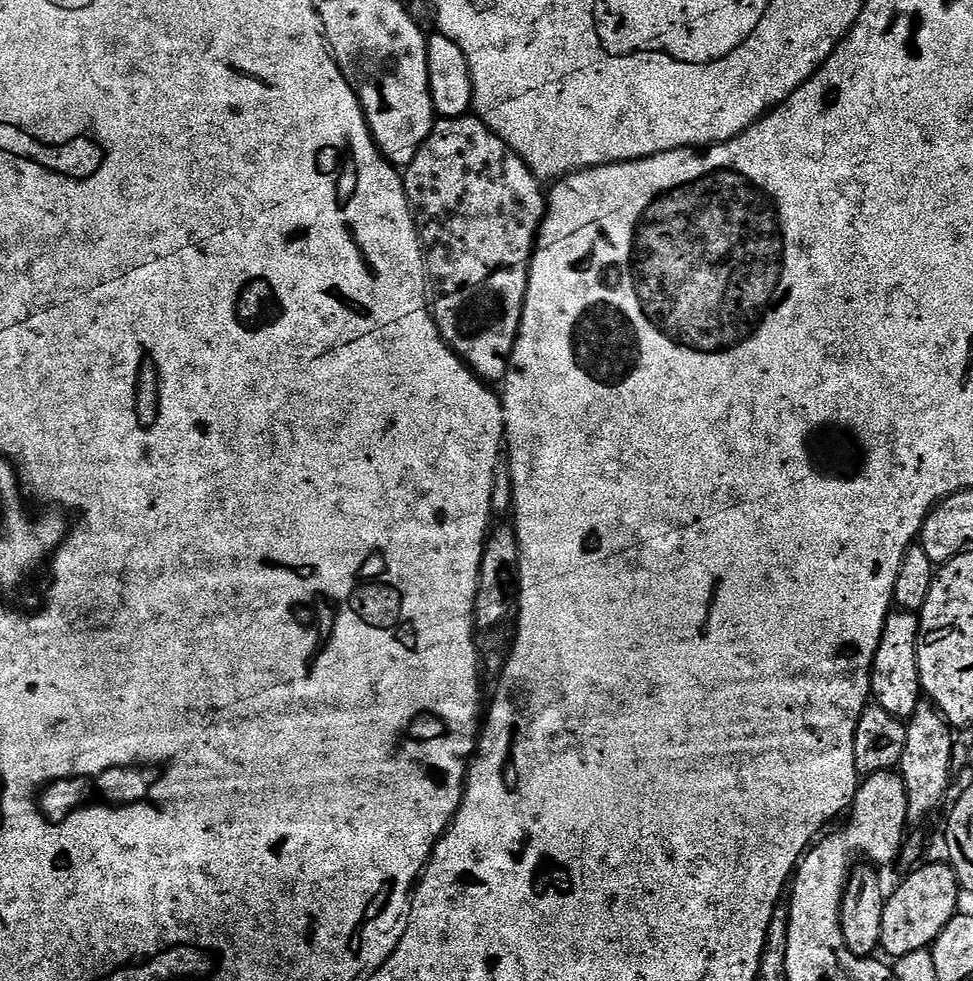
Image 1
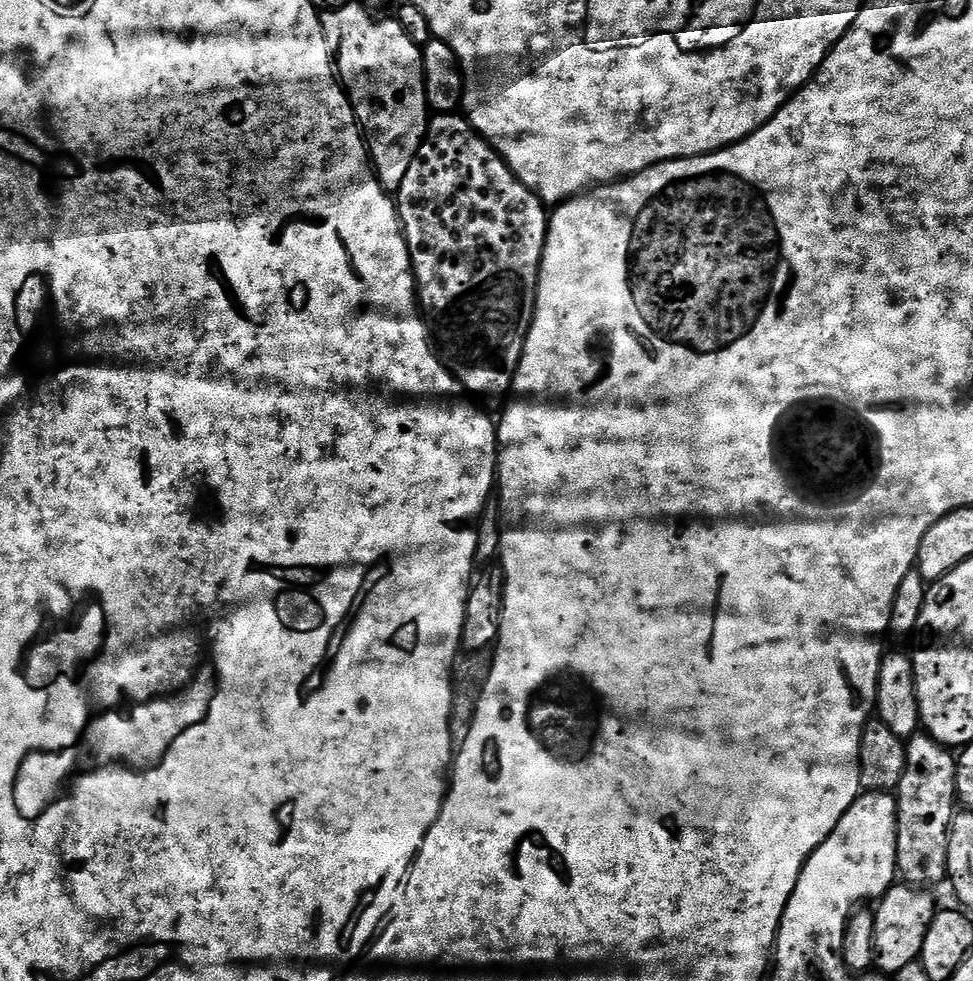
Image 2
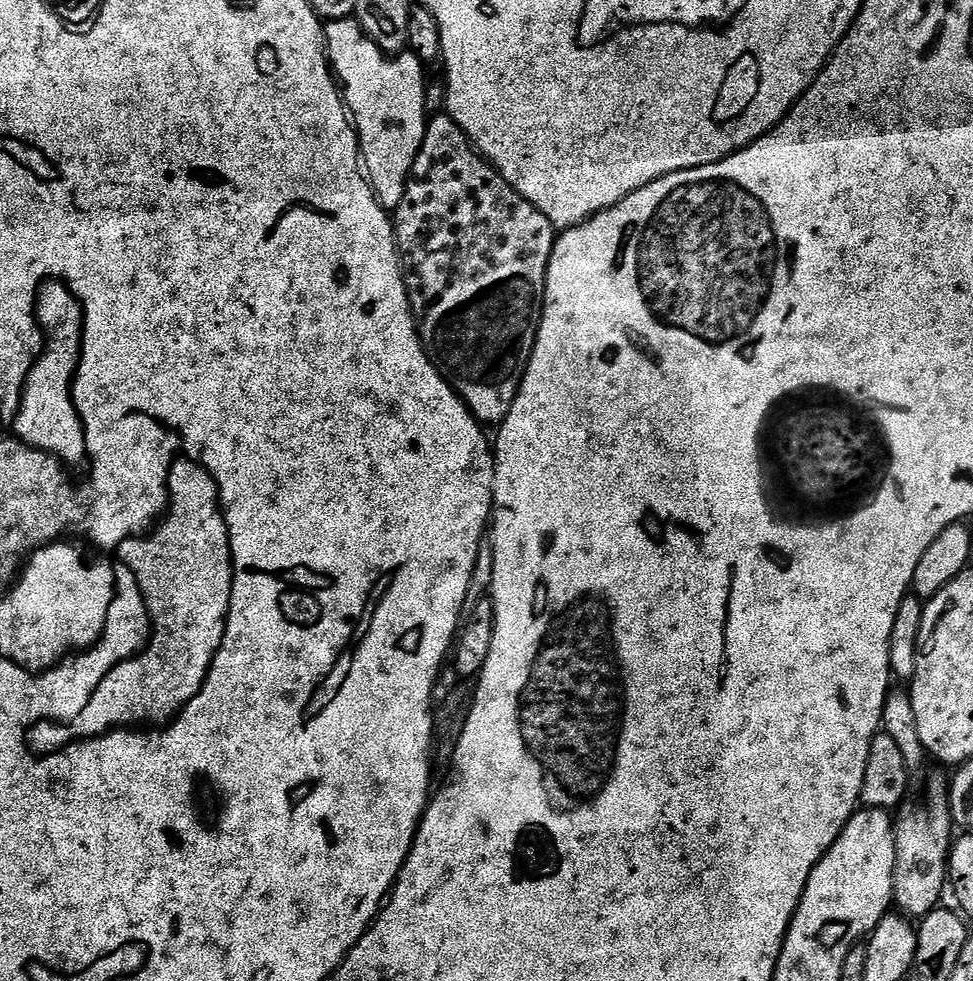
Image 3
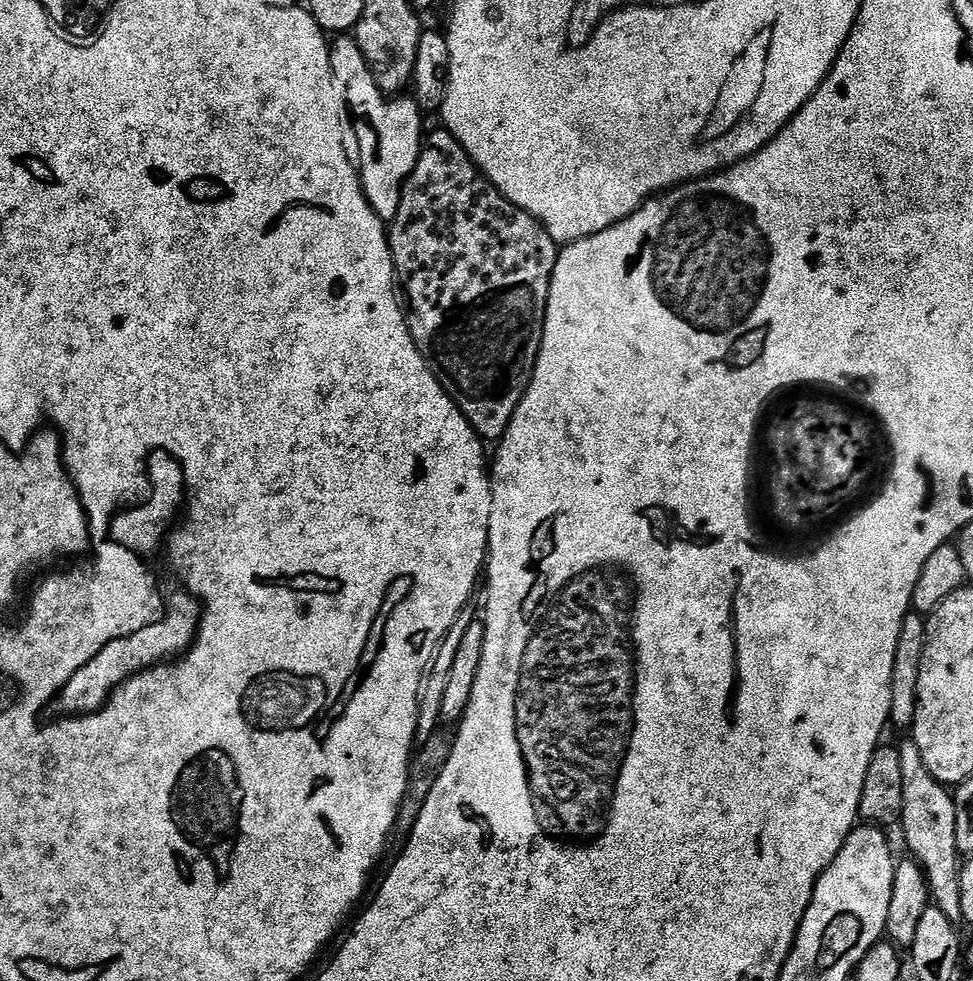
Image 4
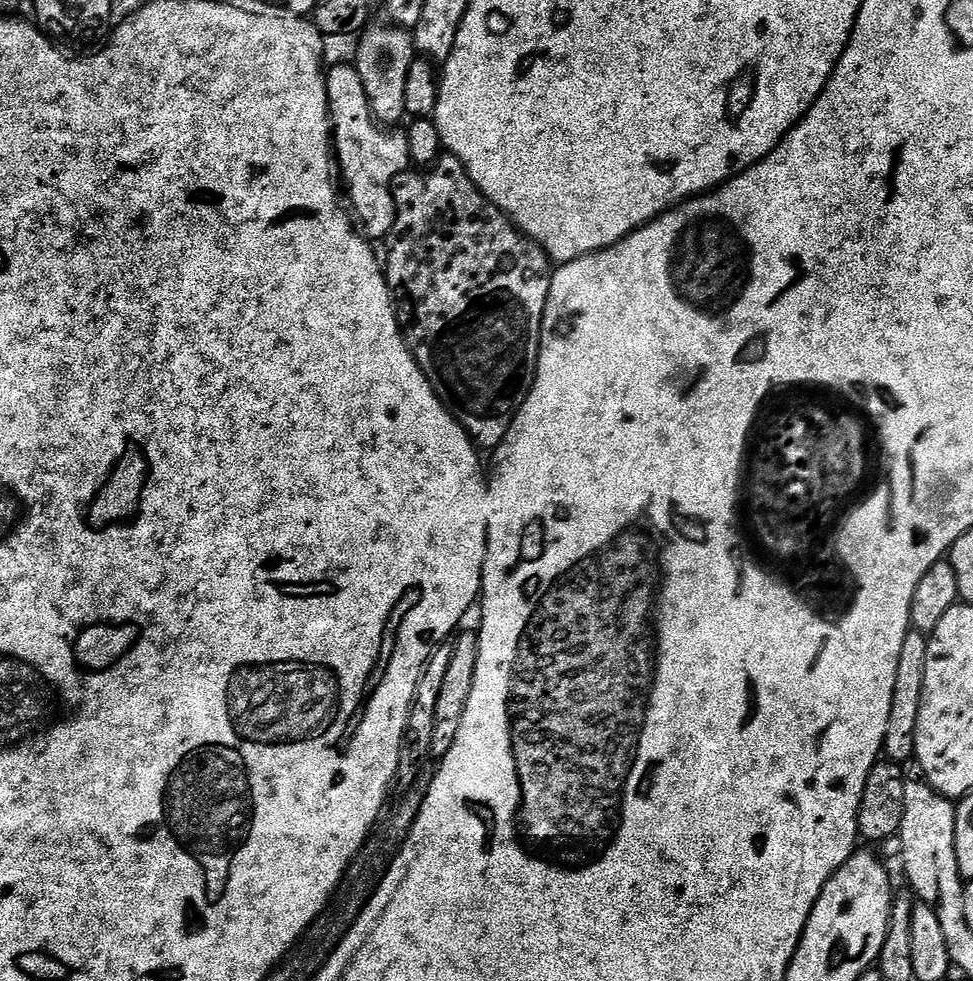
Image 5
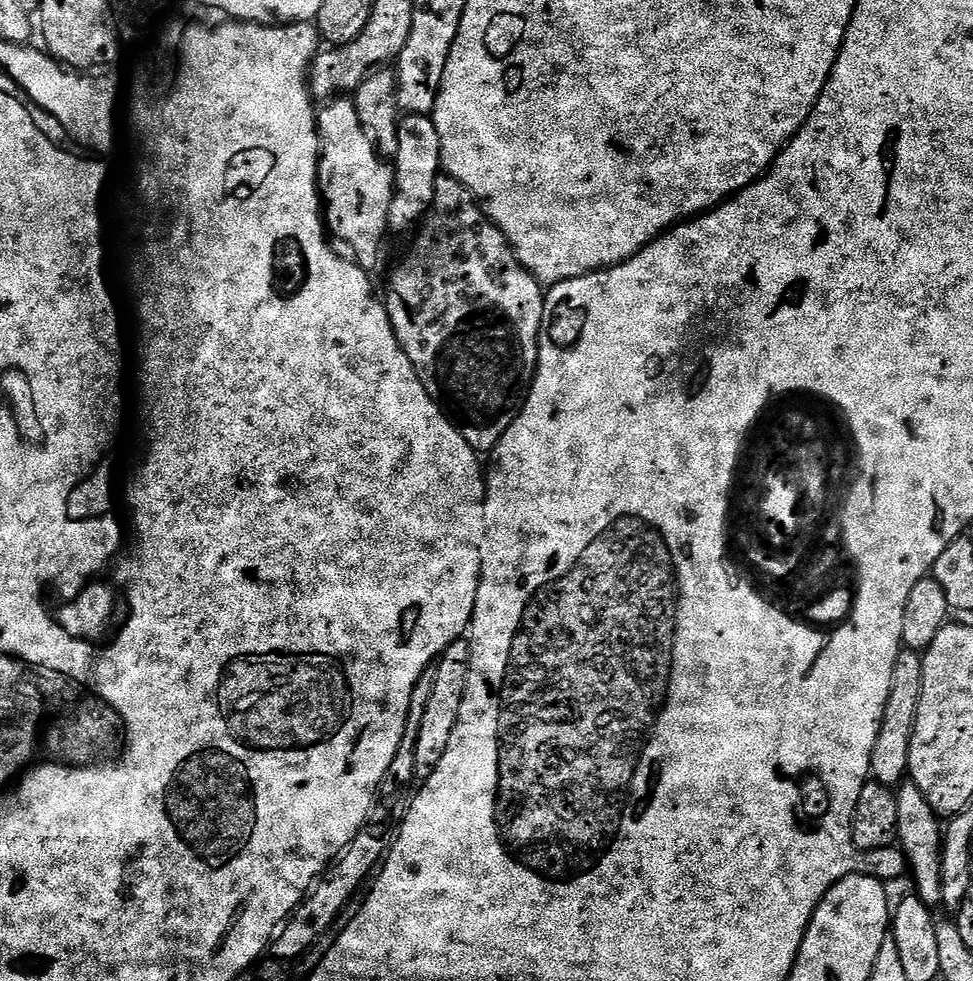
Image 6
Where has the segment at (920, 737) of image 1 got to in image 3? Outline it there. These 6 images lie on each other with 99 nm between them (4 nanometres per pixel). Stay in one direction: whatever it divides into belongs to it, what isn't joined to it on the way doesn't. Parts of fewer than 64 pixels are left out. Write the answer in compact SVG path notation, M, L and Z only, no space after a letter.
M940 772L928 776L928 797L921 804L905 803L894 820L896 853L892 898L895 907L909 918L929 916L941 903L940 895L949 883L948 858L954 843L952 808L948 804L950 780Z

